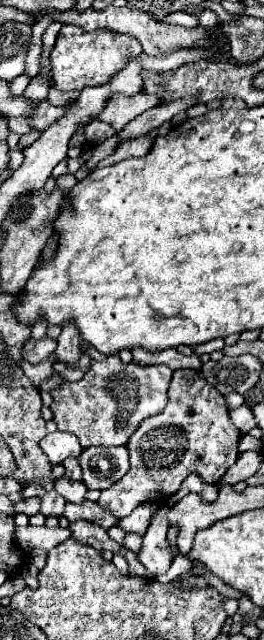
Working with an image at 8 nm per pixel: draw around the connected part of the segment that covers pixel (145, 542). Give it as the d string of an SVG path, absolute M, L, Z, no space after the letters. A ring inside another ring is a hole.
M162 505L160 513L152 517L148 531L142 535L142 549L136 555L138 561L152 573L160 575L166 573L170 563L172 563L172 553L170 553L170 543L166 541L166 511L170 507Z

